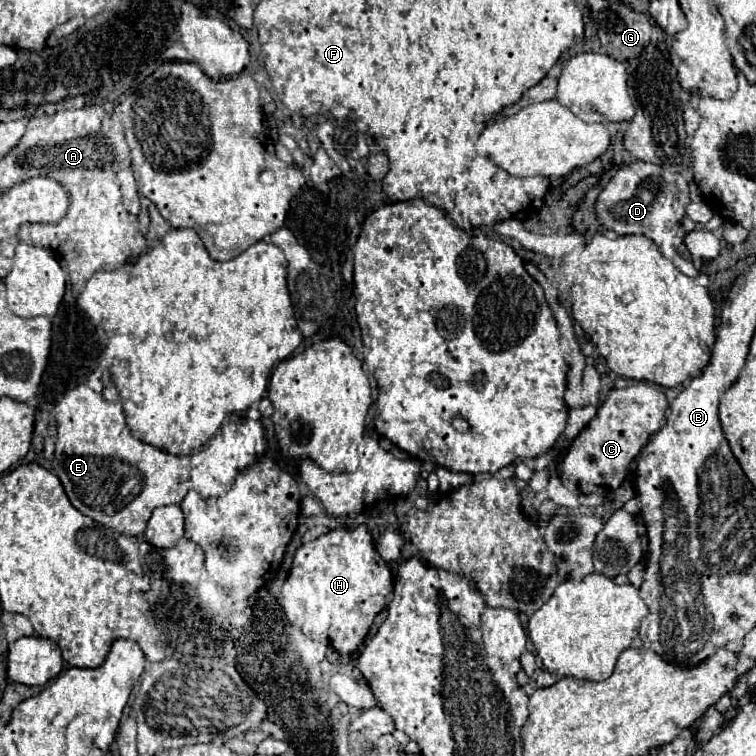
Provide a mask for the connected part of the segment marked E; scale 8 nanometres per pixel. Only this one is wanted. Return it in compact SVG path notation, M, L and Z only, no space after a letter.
M77 385L71 391L65 391L63 395L57 397L54 411L57 419L57 443L55 443L53 473L61 481L61 487L69 497L69 503L79 513L85 513L97 523L117 533L135 535L135 537L143 535L143 531L147 529L153 509L161 505L179 505L191 489L205 499L225 495L227 489L233 485L233 481L241 475L241 471L255 465L259 457L267 453L267 445L269 445L267 431L259 421L251 421L243 415L235 415L215 433L215 437L199 453L179 457L135 439L125 425L121 405L105 401L87 385Z

